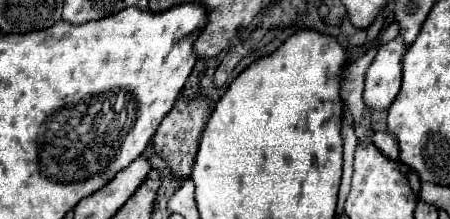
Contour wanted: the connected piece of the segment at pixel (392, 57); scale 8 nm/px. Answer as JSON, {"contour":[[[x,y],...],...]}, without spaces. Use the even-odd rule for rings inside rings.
{"contour":[[[393,41],[379,47],[377,57],[365,73],[363,101],[373,111],[387,111],[401,89],[401,59],[405,55],[403,41]]]}

